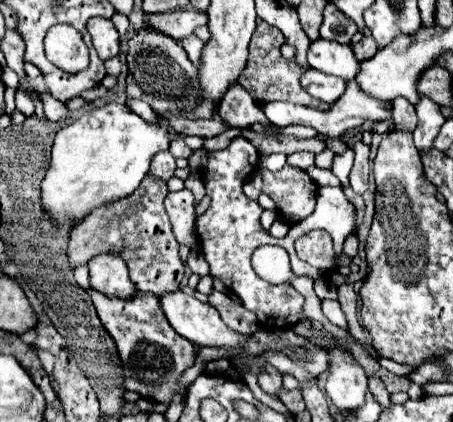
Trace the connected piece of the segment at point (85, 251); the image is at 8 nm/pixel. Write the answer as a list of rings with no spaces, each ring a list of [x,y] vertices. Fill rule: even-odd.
[[[148,173],[144,177],[144,183],[140,183],[140,187],[136,189],[136,195],[128,195],[124,203],[108,203],[92,211],[92,215],[88,215],[84,223],[78,223],[70,231],[70,243],[68,243],[70,267],[76,269],[78,265],[88,263],[92,257],[100,253],[114,253],[122,257],[122,251],[124,249],[132,251],[132,243],[134,243],[134,257],[126,255],[126,263],[136,289],[158,297],[178,291],[178,285],[184,275],[184,265],[178,255],[180,245],[172,235],[172,227],[164,211],[166,195],[168,195],[166,181]],[[102,233],[114,233],[116,243],[104,243]]]

